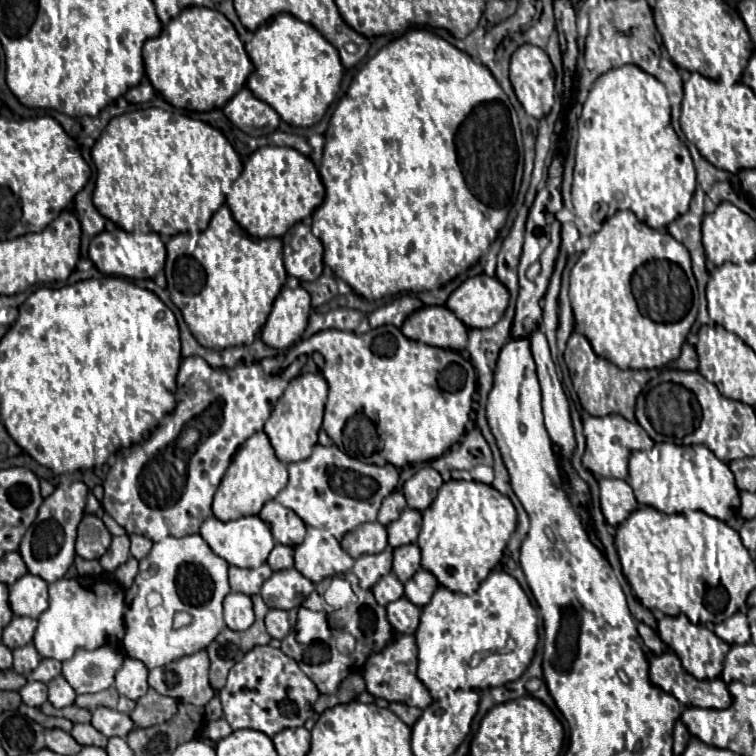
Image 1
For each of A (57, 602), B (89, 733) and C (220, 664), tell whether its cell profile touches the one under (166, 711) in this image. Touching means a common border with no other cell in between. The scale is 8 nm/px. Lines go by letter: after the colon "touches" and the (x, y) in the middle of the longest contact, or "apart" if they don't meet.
A: apart
B: apart
C: apart

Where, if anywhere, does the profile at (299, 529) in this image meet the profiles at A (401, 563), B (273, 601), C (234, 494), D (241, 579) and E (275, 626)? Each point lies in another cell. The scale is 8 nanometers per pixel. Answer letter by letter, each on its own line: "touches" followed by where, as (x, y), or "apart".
A: apart
B: apart
C: touches (265, 503)
D: apart
E: apart

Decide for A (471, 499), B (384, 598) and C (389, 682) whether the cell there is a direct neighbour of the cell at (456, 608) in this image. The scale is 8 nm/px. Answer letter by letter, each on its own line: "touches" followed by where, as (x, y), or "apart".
A: touches (462, 591)
B: apart
C: touches (416, 670)

